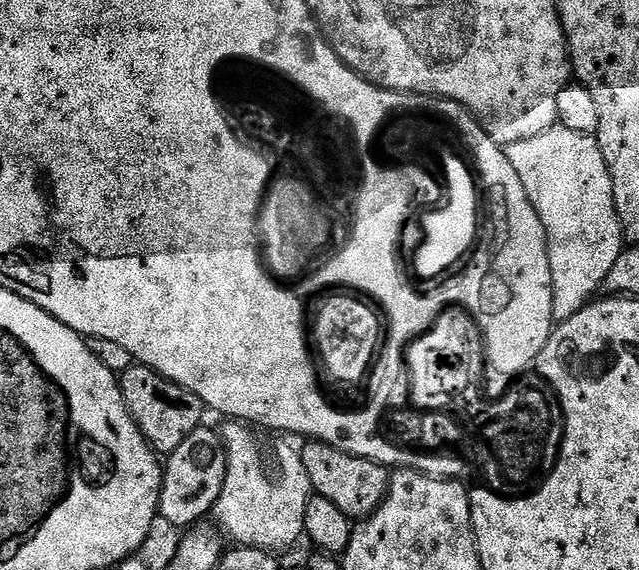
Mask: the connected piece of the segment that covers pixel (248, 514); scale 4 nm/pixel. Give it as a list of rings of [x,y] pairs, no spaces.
[[[239,421],[224,424],[221,438],[227,454],[227,468],[221,497],[215,502],[214,526],[228,540],[231,538],[232,544],[280,553],[305,535],[305,509],[313,492],[309,477],[303,472],[303,460],[298,454],[289,456],[283,468],[274,475],[263,460],[263,451],[255,440],[256,432]]]

